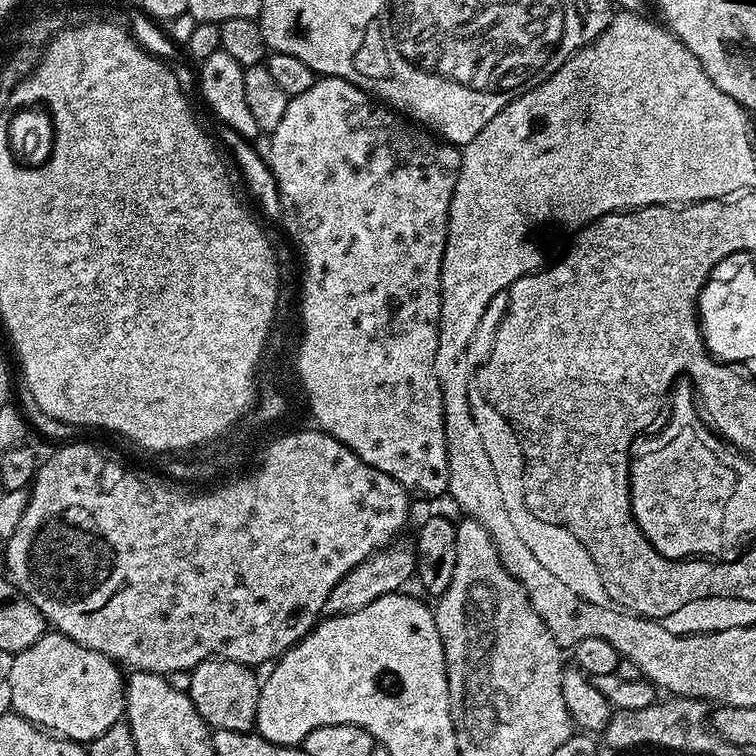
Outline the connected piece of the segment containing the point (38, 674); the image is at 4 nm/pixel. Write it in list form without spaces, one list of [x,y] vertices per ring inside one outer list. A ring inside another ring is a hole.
[[[55,630],[45,631],[34,646],[15,653],[11,657],[12,665],[8,668],[8,696],[12,699],[11,711],[17,716],[45,730],[51,730],[55,735],[77,742],[87,742],[98,738],[102,730],[110,730],[110,726],[121,723],[125,715],[124,689],[125,677],[120,677],[121,669],[116,661],[98,650],[90,650],[62,633]]]

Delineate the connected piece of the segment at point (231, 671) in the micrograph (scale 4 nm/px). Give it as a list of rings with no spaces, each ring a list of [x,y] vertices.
[[[219,658],[204,660],[196,668],[191,669],[189,676],[192,677],[188,680],[186,691],[198,714],[210,729],[221,728],[231,732],[253,731],[262,680],[252,672],[255,671],[247,664]]]

